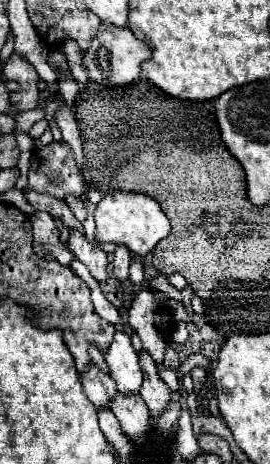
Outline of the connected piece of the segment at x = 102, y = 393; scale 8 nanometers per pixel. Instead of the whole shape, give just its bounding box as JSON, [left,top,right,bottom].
[81,365,119,409]

